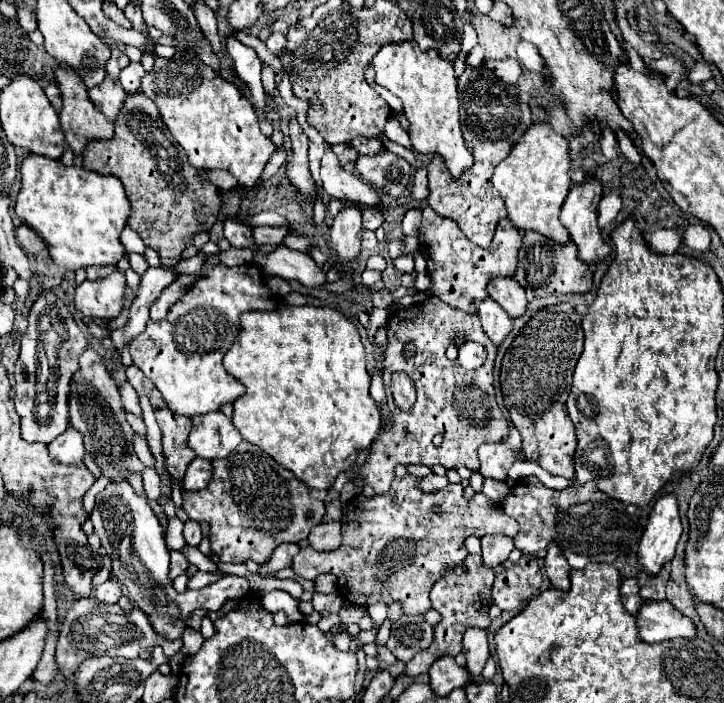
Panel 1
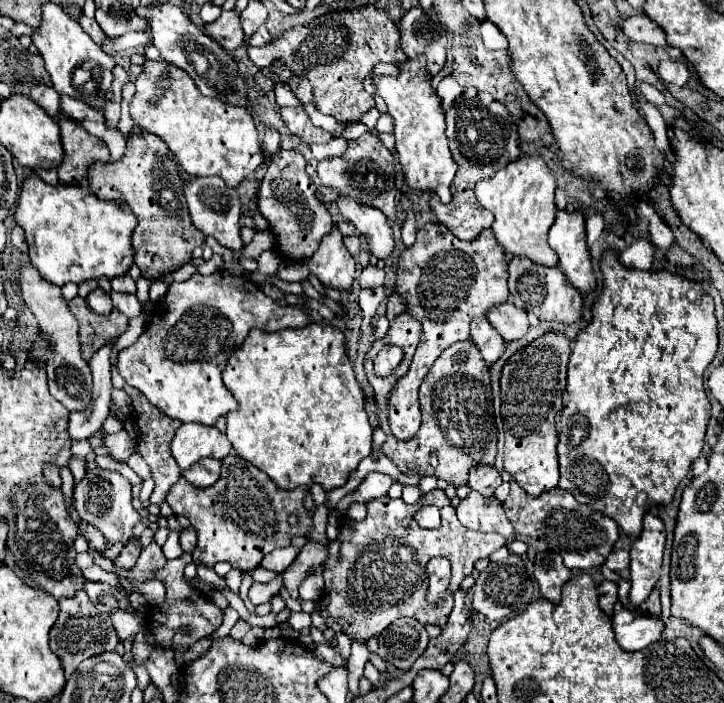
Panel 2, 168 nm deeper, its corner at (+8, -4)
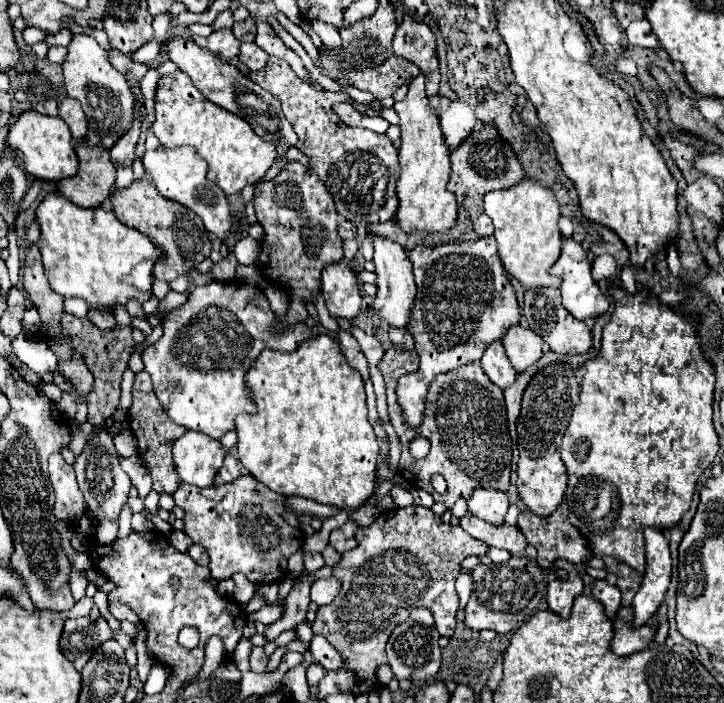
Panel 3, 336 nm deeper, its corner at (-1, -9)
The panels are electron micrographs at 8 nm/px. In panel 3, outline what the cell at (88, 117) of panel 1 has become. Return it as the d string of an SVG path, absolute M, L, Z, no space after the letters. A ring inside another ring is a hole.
M84 142L76 144L78 172L76 176L58 182L58 192L82 208L100 206L110 196L116 178L116 166L106 148L88 148Z

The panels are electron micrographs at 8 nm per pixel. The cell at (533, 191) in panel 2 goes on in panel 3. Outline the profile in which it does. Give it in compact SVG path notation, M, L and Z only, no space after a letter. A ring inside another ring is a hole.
M524 178L508 190L488 192L484 196L484 212L494 222L494 238L498 242L498 254L506 272L520 280L526 288L560 288L560 276L552 276L548 272L562 252L562 234L558 228L560 204L554 192L542 184L536 184L536 180Z

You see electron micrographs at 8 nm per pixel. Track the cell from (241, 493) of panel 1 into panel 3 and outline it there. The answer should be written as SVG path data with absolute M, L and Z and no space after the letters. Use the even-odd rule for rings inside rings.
M250 474L212 488L180 484L174 492L174 502L186 512L184 532L206 548L210 556L208 568L214 580L224 580L234 572L242 572L254 584L280 582L278 578L288 574L286 564L290 554L294 554L304 540L282 516L290 512L286 498L266 488Z

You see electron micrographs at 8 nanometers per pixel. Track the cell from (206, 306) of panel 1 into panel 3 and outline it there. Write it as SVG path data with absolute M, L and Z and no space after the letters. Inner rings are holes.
M212 280L206 286L194 288L188 294L188 300L180 308L174 308L162 318L162 328L164 328L162 338L142 354L144 370L150 374L158 402L162 404L170 420L186 426L188 430L204 432L206 436L220 440L226 432L234 430L234 418L238 414L244 412L252 414L256 408L246 392L244 374L248 372L256 356L264 348L292 352L300 342L312 336L312 330L304 322L282 328L280 332L274 330L274 324L276 324L276 314L272 312L270 302L266 294L254 284L246 284L242 280L230 280L230 282Z

